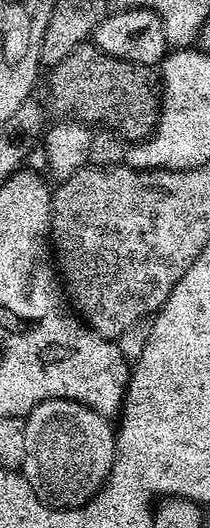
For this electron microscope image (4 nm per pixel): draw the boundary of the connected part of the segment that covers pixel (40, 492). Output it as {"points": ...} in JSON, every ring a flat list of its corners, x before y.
{"points":[[50,394,32,404,30,411,22,415,24,460,20,473,36,496,52,506,73,506,98,483,106,467,112,425,111,419,102,413,89,402]]}

